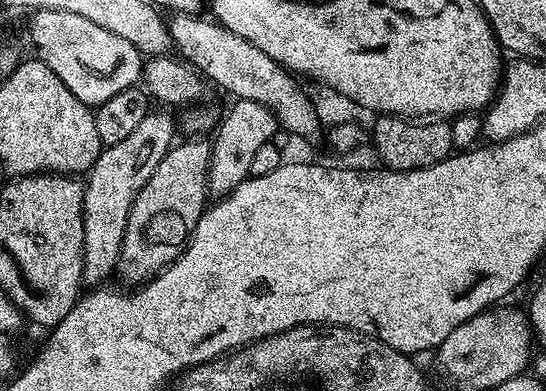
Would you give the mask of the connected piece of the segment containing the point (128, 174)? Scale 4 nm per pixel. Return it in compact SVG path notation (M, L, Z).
M149 111L146 119L138 123L138 128L122 143L114 143L101 148L98 159L86 174L84 186L84 275L83 284L96 287L108 276L117 272L120 263L120 248L124 242L124 232L128 216L132 210L138 191L154 175L158 163L168 154L173 144L172 136L176 125L172 122L171 112Z

